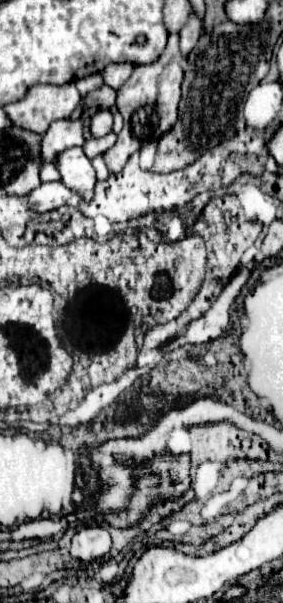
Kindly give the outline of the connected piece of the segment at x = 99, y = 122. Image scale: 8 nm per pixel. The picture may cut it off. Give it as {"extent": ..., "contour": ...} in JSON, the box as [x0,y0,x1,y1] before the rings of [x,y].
{"extent":[91,110,113,138],"contour":[[[103,110],[103,112],[97,112],[91,116],[93,138],[103,138],[105,134],[111,132],[111,126],[113,126],[113,114],[109,110]]]}

